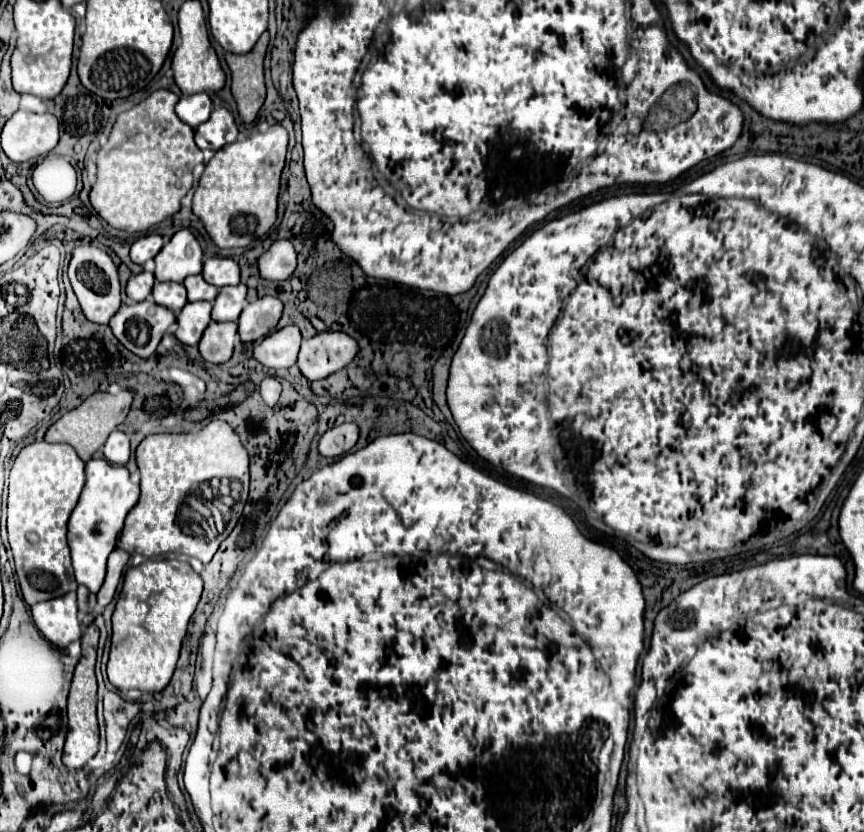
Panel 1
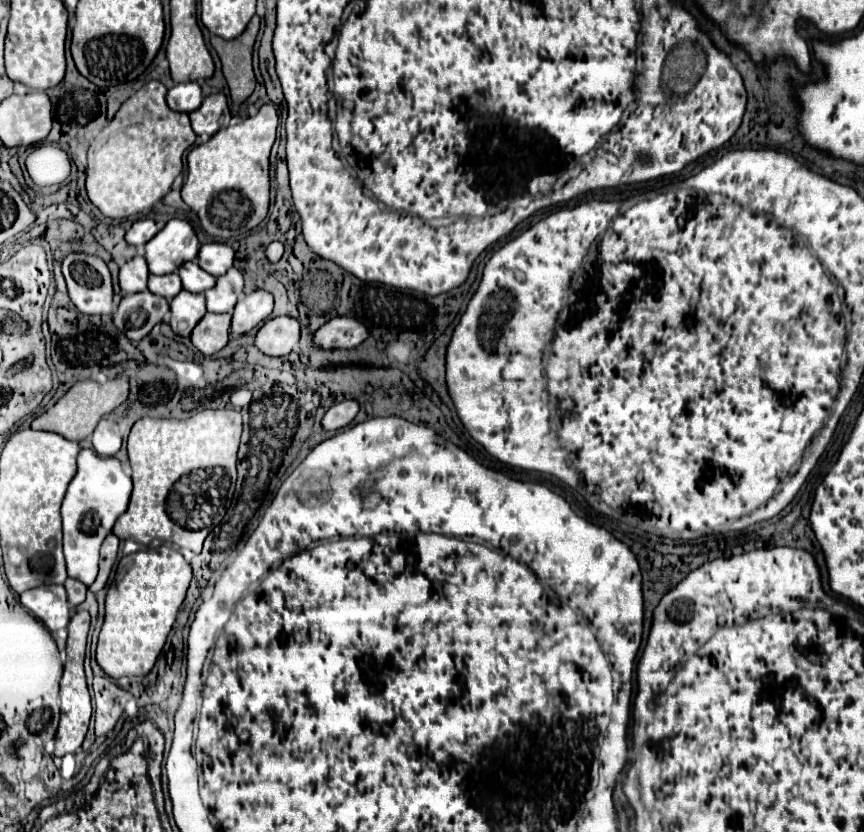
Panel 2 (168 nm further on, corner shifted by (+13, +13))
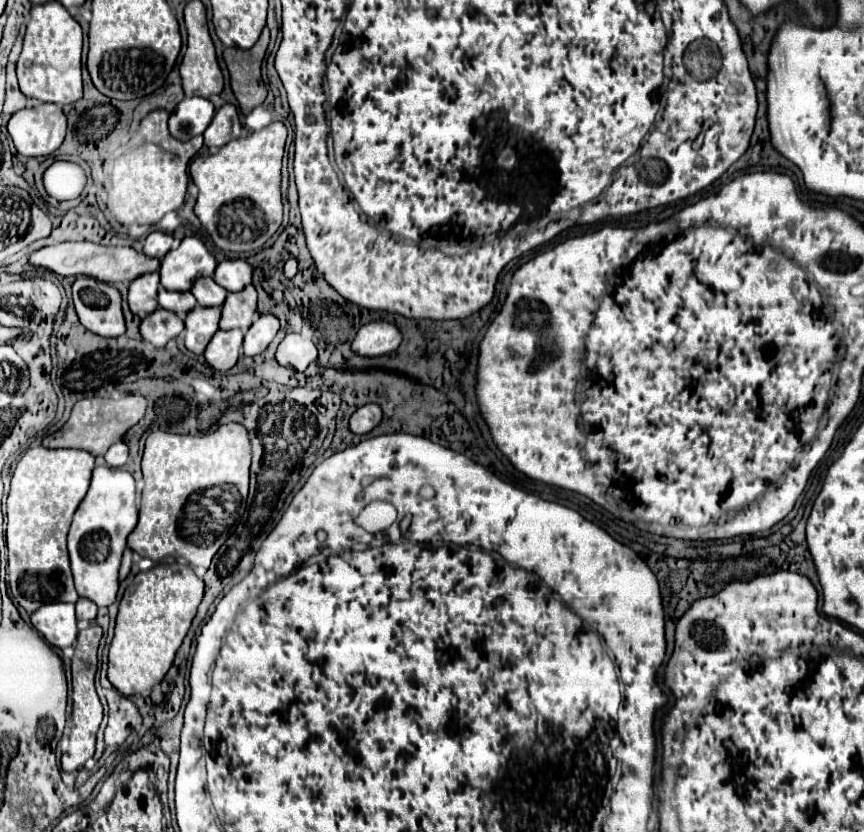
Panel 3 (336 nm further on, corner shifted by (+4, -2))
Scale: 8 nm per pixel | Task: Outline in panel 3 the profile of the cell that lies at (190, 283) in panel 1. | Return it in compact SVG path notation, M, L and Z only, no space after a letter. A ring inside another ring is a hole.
M205 277L197 279L191 293L195 295L197 303L205 305L205 307L221 307L227 297L227 291L221 285L217 285L213 279L205 279Z

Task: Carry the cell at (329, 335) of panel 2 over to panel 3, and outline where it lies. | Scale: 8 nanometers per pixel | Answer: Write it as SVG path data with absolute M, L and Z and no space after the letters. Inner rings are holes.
M373 321L357 331L357 337L353 341L353 351L359 355L375 357L395 351L399 343L401 343L401 333L393 323Z

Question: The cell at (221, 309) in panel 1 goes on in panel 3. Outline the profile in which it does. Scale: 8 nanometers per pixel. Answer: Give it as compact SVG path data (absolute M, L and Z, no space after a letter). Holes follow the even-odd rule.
M245 287L239 293L229 293L223 303L223 315L219 321L219 329L241 329L253 323L253 313L257 311L257 291L255 287Z

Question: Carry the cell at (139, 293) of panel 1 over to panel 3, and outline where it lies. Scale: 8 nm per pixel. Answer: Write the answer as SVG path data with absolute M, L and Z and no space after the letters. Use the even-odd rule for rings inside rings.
M145 273L129 285L129 309L135 315L149 315L157 309L159 273Z

